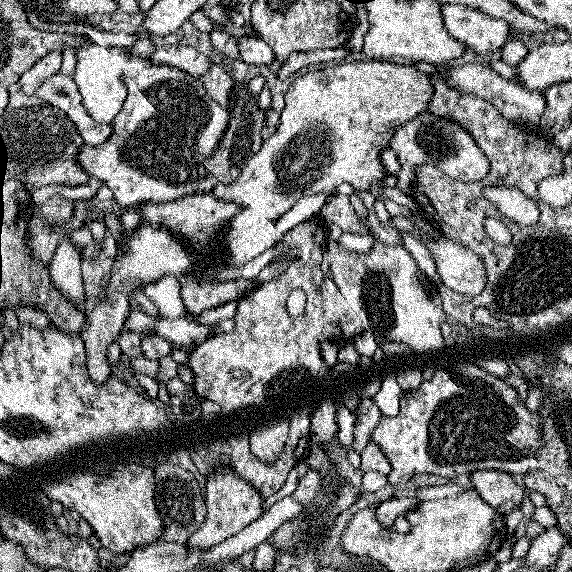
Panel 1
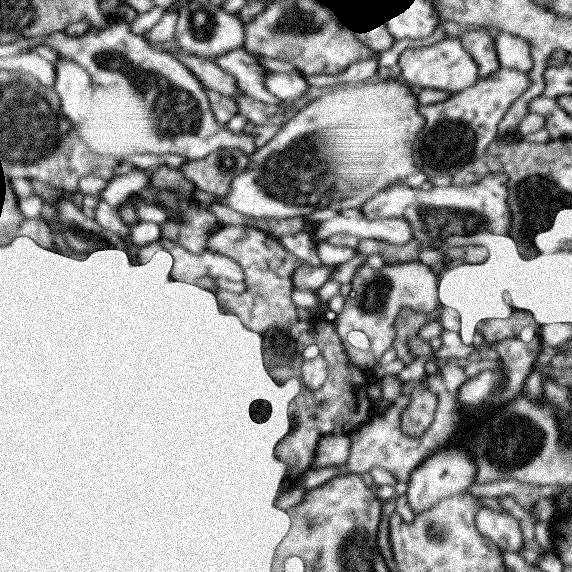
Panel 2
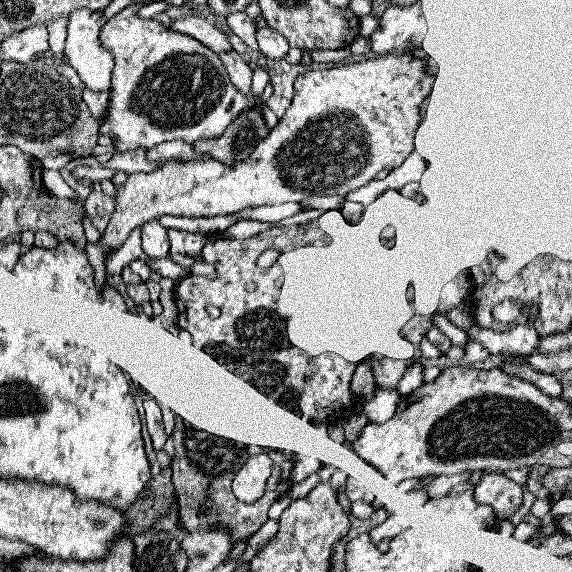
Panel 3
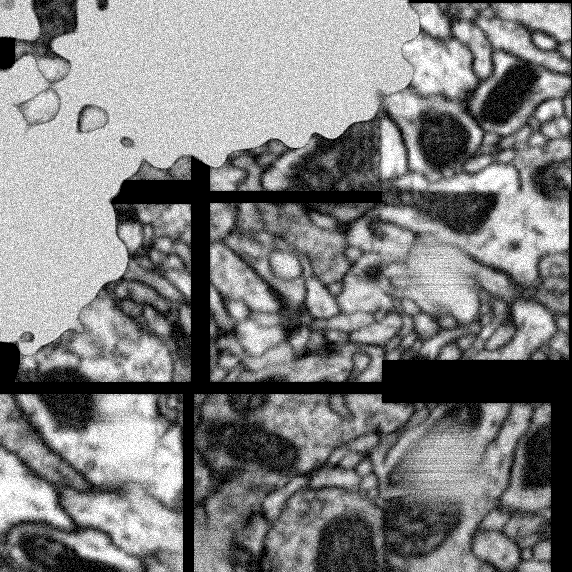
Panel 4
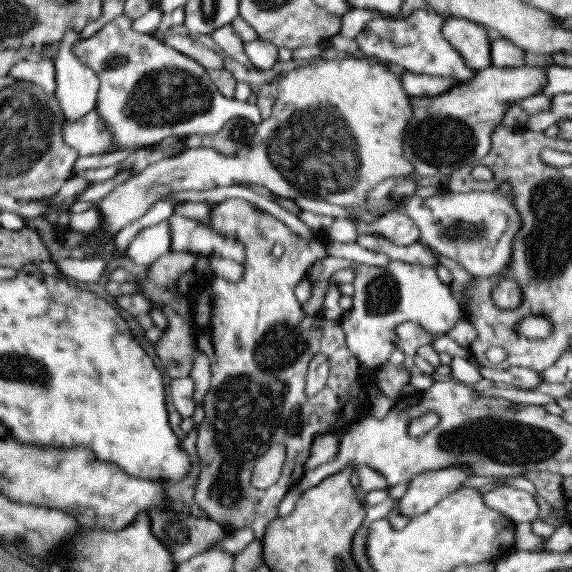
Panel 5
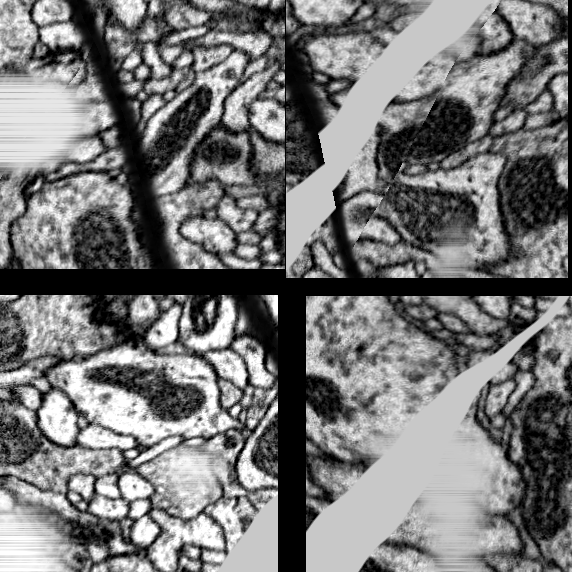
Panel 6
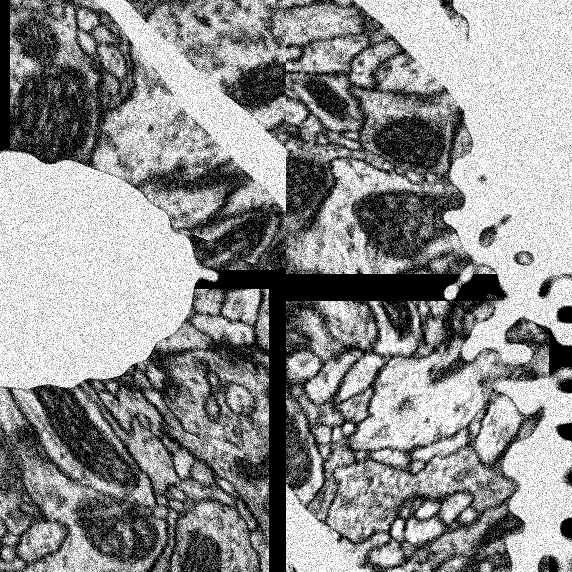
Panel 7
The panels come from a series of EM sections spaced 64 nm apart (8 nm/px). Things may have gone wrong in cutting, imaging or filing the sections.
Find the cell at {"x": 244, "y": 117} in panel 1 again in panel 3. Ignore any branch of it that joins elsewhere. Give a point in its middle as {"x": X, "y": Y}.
{"x": 244, "y": 134}

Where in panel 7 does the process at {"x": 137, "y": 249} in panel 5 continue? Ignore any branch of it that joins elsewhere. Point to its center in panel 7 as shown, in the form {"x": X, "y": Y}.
{"x": 389, "y": 554}

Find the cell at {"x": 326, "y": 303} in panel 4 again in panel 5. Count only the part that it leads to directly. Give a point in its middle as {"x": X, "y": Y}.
{"x": 386, "y": 296}

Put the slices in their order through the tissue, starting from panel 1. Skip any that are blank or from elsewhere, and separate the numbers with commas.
1, 3, 5, 2, 6, 7, 4

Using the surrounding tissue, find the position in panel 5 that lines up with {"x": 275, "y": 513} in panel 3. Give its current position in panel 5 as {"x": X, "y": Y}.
{"x": 286, "y": 500}

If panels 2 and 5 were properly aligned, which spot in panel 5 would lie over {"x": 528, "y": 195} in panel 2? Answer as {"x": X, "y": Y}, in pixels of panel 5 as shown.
{"x": 541, "y": 196}

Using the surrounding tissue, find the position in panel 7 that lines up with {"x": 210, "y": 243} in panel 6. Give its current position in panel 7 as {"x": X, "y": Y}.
{"x": 43, "y": 544}

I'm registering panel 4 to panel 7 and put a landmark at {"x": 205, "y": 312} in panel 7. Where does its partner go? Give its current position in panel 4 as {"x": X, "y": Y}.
{"x": 358, "y": 311}

